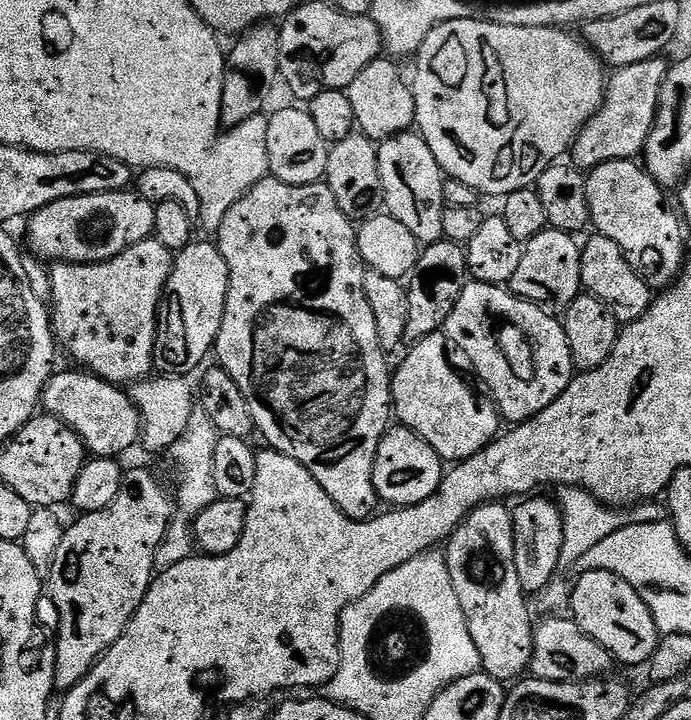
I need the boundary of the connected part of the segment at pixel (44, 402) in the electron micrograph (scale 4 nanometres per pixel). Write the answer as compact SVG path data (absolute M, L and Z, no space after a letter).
M75 370L76 372L57 371L48 379L48 385L40 396L40 403L47 415L58 418L70 430L78 434L78 438L84 443L85 449L96 458L120 458L123 452L128 452L137 446L138 437L141 435L140 416L131 404L127 391L123 387L110 384L106 380L93 376L87 370Z

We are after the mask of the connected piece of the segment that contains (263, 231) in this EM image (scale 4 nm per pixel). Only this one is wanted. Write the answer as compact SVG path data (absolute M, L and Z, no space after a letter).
M269 174L263 180L257 182L255 186L247 192L244 197L238 202L234 202L234 206L230 206L229 212L226 213L226 218L222 218L222 226L216 233L214 233L214 243L219 248L222 258L226 258L226 266L228 267L228 293L226 294L226 310L222 318L222 326L218 330L218 338L216 339L216 347L214 349L214 356L217 356L219 367L226 370L226 374L230 374L230 378L234 378L238 390L242 390L242 398L246 398L246 406L250 406L250 414L252 421L256 424L256 432L259 435L264 435L264 440L269 449L273 452L281 452L290 458L294 458L300 464L306 466L306 470L310 470L310 474L318 482L318 486L322 486L322 490L326 490L326 494L330 494L339 508L352 520L367 520L377 511L378 497L376 494L376 487L372 481L372 471L374 470L374 458L378 454L378 446L382 442L385 432L390 427L390 421L394 416L394 409L392 407L392 378L393 373L390 371L390 364L388 368L389 357L386 355L384 348L378 342L378 326L374 323L374 310L370 310L370 302L366 302L366 290L364 289L364 273L366 265L360 258L360 251L356 245L357 229L354 227L353 221L348 219L346 214L342 214L342 210L338 207L338 201L334 199L334 194L330 194L327 183L321 182L319 184L287 184L281 180L276 179L275 176Z

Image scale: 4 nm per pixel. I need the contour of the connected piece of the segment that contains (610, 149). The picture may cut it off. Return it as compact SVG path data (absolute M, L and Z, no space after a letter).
M664 58L634 62L634 66L617 68L607 77L604 101L578 133L570 149L570 160L581 170L597 168L602 162L636 160L643 153L646 138L654 126L658 94L666 78L669 61Z

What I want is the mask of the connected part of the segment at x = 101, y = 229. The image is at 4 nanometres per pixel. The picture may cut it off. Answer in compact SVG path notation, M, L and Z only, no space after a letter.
M135 191L114 194L82 194L50 202L42 210L33 212L28 224L28 244L47 262L66 264L97 264L114 258L122 250L149 239L154 233L156 205L146 202Z

